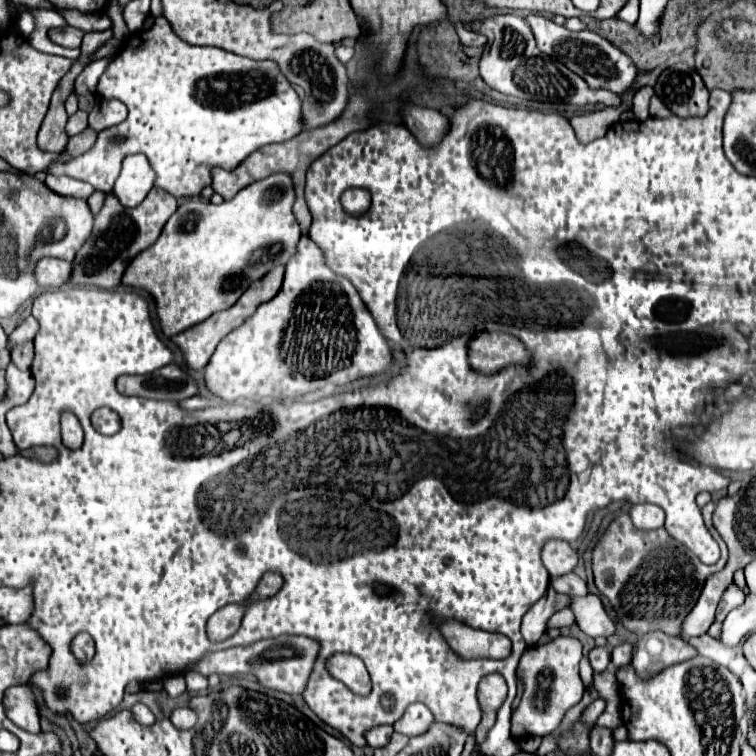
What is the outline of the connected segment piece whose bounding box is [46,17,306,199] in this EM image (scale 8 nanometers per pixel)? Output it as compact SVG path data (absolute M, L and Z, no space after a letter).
M156 17L152 29L138 31L128 37L120 55L114 57L114 63L108 65L106 73L98 81L96 91L100 97L120 99L126 103L126 121L100 131L96 143L86 153L66 163L50 163L46 167L46 173L80 179L98 191L110 193L122 171L122 159L132 153L142 153L156 173L156 189L164 189L176 199L200 195L202 187L210 183L212 167L234 171L260 147L288 141L304 131L306 121L302 115L302 99L276 65L278 63L274 61L254 61L218 47L190 45L174 35L172 25L166 17Z

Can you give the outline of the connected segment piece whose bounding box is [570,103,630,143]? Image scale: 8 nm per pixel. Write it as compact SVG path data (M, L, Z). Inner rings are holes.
M620 103L618 107L604 107L600 111L590 113L590 115L572 117L570 123L572 123L578 139L582 143L590 143L590 141L602 137L610 129L610 125L614 125L614 121L618 121L618 117L628 109L630 109L628 105ZM602 113L604 113L604 117L602 117Z

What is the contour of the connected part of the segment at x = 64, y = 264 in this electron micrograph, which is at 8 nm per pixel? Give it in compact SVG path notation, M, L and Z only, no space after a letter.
M42 259L36 267L36 277L42 289L58 289L72 277L72 263L64 259Z

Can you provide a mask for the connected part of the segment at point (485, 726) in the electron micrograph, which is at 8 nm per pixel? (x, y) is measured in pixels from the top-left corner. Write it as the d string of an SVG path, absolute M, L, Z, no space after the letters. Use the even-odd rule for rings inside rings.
M486 675L478 685L478 701L482 705L482 719L475 731L476 744L486 738L489 729L494 725L494 713L500 703L506 699L506 681L502 675ZM492 723L492 725L489 725Z

